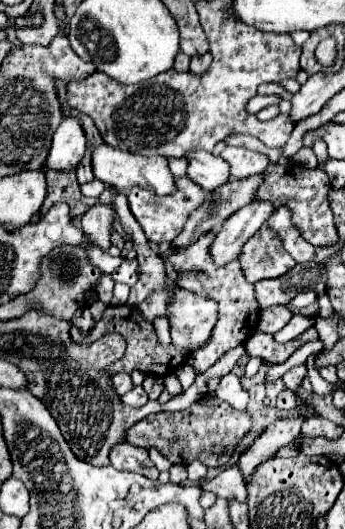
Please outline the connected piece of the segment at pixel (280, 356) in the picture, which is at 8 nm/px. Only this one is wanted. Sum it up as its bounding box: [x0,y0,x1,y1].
[246,328,317,364]

